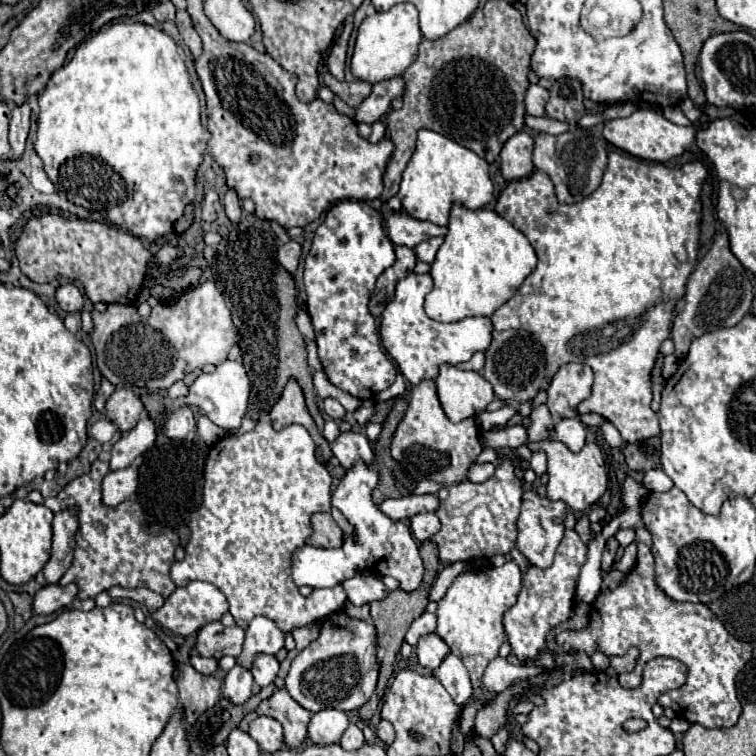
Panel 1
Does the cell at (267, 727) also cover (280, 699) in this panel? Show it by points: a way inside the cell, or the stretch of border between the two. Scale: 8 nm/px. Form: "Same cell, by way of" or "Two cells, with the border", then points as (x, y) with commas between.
Two cells, with the border (261, 715), (275, 718), (275, 720), (277, 720), (277, 722), (279, 722), (279, 724), (283, 726), (285, 748)

